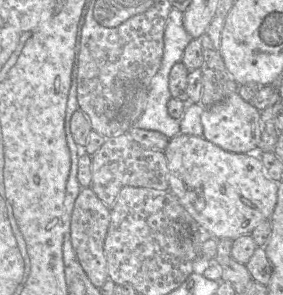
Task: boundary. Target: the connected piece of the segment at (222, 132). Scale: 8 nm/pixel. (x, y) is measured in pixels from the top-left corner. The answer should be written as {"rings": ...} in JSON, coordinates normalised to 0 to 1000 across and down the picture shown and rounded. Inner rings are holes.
{"rings":[[[830,312],[795,339],[721,369],[710,390],[717,464],[802,515],[905,519],[919,529],[926,522],[912,512],[922,471],[919,400],[922,376],[859,339],[841,312]]]}

